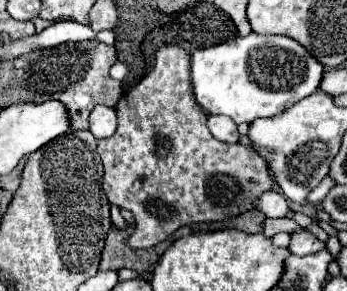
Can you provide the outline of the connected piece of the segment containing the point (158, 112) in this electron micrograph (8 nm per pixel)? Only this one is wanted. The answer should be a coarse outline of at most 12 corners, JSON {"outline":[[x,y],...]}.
{"outline":[[156,51],[98,141],[134,249],[226,221],[274,187],[212,137],[190,55]]}

